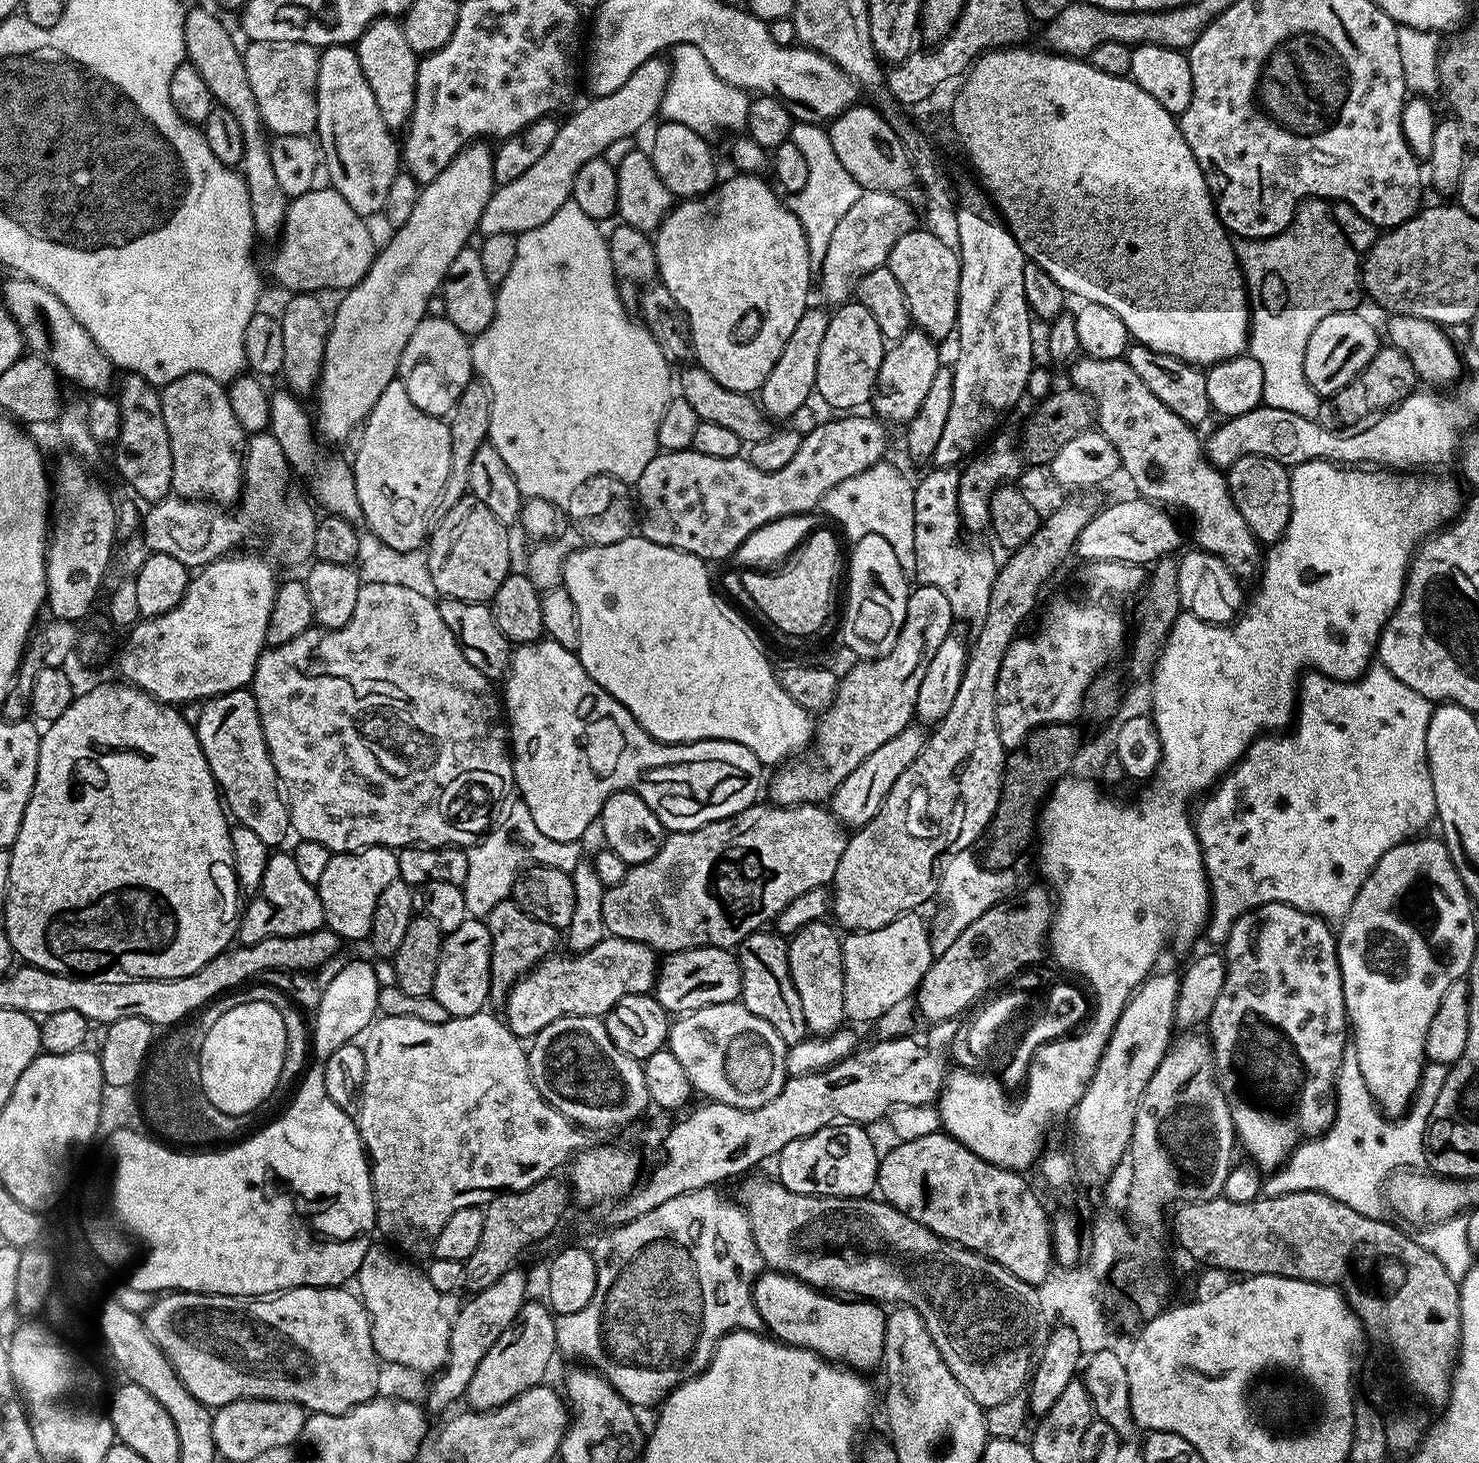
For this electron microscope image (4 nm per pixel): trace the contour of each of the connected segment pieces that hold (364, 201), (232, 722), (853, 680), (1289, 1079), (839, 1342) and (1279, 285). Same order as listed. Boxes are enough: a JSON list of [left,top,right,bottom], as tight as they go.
[[315,44,402,218],[195,688,290,846],[766,584,954,806],[1206,904,1350,1174],[752,1270,886,1370],[1235,198,1378,420]]

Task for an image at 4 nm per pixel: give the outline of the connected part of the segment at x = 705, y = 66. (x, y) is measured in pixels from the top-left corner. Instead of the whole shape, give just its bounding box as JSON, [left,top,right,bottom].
[659,44,749,138]

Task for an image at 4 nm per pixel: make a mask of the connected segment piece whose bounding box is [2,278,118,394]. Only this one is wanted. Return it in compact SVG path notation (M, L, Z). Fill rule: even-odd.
M12 279L16 280L8 280L4 284L2 303L6 310L10 310L25 345L35 355L41 356L51 368L56 369L65 381L73 380L78 387L85 388L88 394L111 393L118 376L117 369L112 360L106 358L98 342L86 334L82 322L78 322L78 318L74 318L74 314L70 314L70 310L58 302L56 295L46 290L46 286L33 280Z

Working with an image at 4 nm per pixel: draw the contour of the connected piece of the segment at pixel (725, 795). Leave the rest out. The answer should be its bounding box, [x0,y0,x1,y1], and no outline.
[502,638,762,842]

